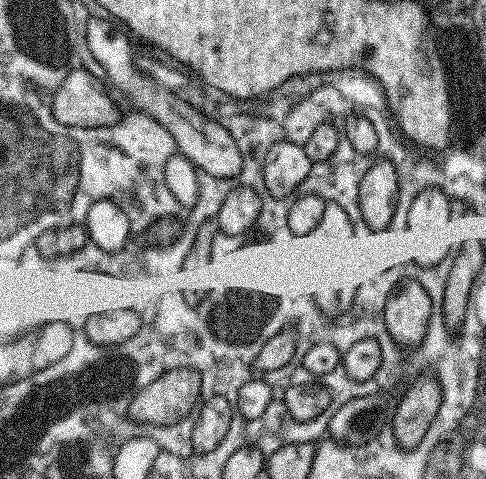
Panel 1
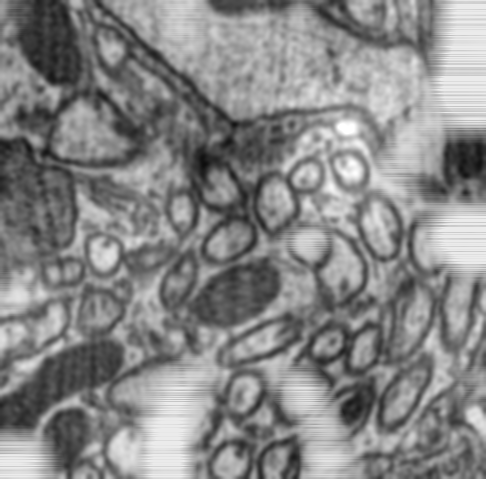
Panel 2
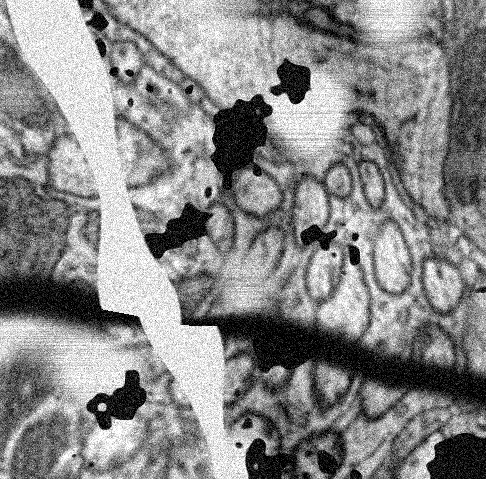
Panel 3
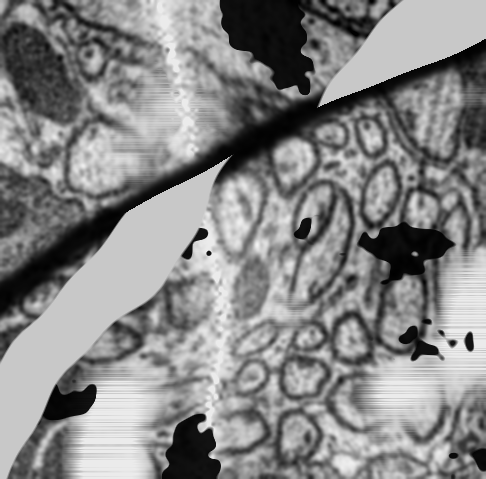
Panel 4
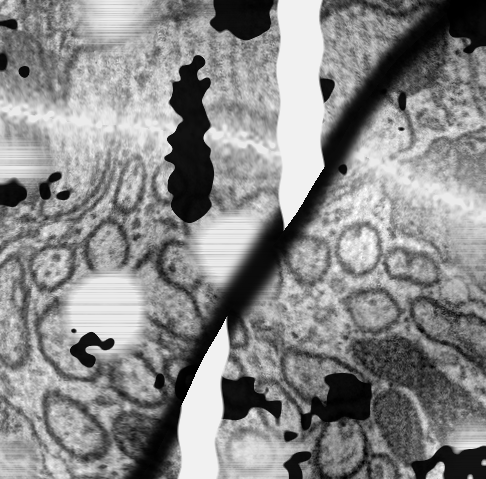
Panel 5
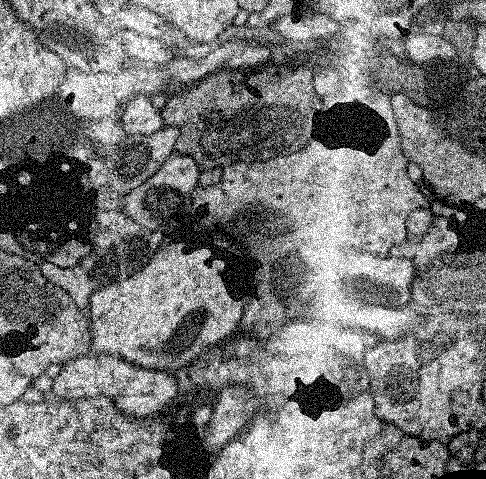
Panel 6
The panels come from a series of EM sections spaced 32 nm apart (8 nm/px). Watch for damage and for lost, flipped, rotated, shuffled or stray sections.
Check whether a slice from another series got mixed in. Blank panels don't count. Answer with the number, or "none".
6

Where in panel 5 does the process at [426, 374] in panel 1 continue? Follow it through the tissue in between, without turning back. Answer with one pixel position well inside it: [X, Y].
[67, 423]

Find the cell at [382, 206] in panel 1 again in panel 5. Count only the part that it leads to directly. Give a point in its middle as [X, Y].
[106, 249]

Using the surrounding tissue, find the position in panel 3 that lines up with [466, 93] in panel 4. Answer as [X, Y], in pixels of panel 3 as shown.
[451, 126]

